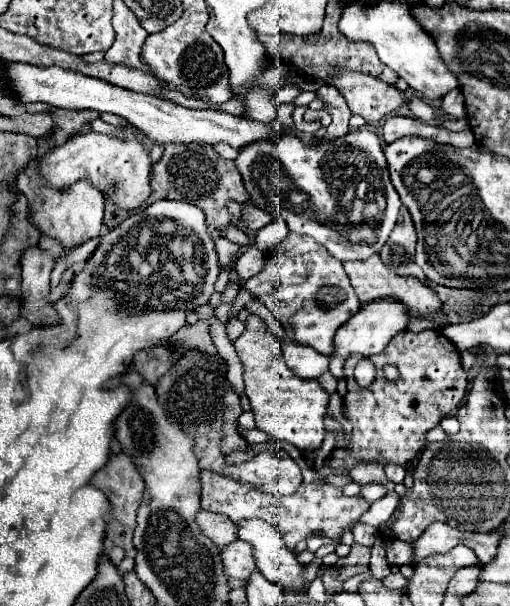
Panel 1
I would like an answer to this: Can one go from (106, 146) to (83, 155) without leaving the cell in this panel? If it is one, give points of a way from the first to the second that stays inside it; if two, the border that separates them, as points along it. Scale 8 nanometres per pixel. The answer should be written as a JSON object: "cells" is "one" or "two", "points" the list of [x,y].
{"cells":"one","points":[[94,153]]}

